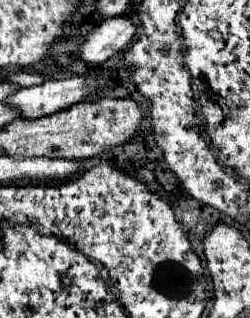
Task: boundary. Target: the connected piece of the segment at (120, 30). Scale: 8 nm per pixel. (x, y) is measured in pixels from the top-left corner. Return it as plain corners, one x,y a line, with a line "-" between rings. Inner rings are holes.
127,17
103,19
79,45
77,55
85,63
103,63
123,51
133,39
133,23

